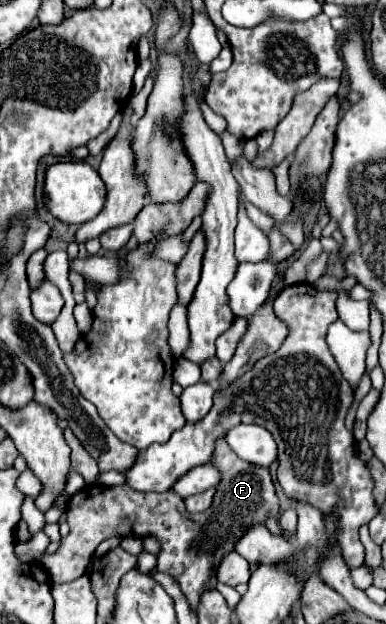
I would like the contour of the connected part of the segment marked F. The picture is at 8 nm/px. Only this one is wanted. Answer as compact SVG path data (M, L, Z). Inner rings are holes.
M225 439L217 441L211 463L219 465L221 483L217 487L211 509L195 515L185 509L183 499L173 491L143 493L127 485L83 487L67 501L67 523L71 527L69 535L61 539L57 553L45 555L41 559L51 581L67 583L85 575L89 557L93 557L97 545L107 537L153 535L161 543L161 553L157 555L157 571L175 577L189 603L197 607L201 593L217 583L215 573L217 565L221 563L221 557L233 551L241 533L245 533L245 527L263 523L267 517L275 517L279 511L279 501L267 467L257 467L241 461L231 451Z

